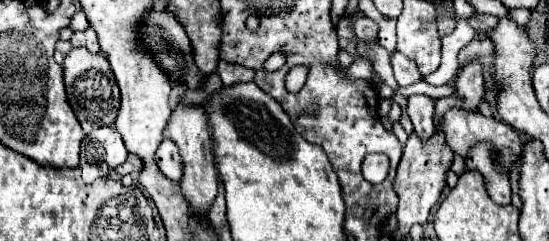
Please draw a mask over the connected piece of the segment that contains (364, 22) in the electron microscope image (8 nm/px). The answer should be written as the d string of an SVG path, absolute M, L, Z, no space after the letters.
M358 17L354 21L354 33L360 41L374 41L378 33L378 25L368 17Z

